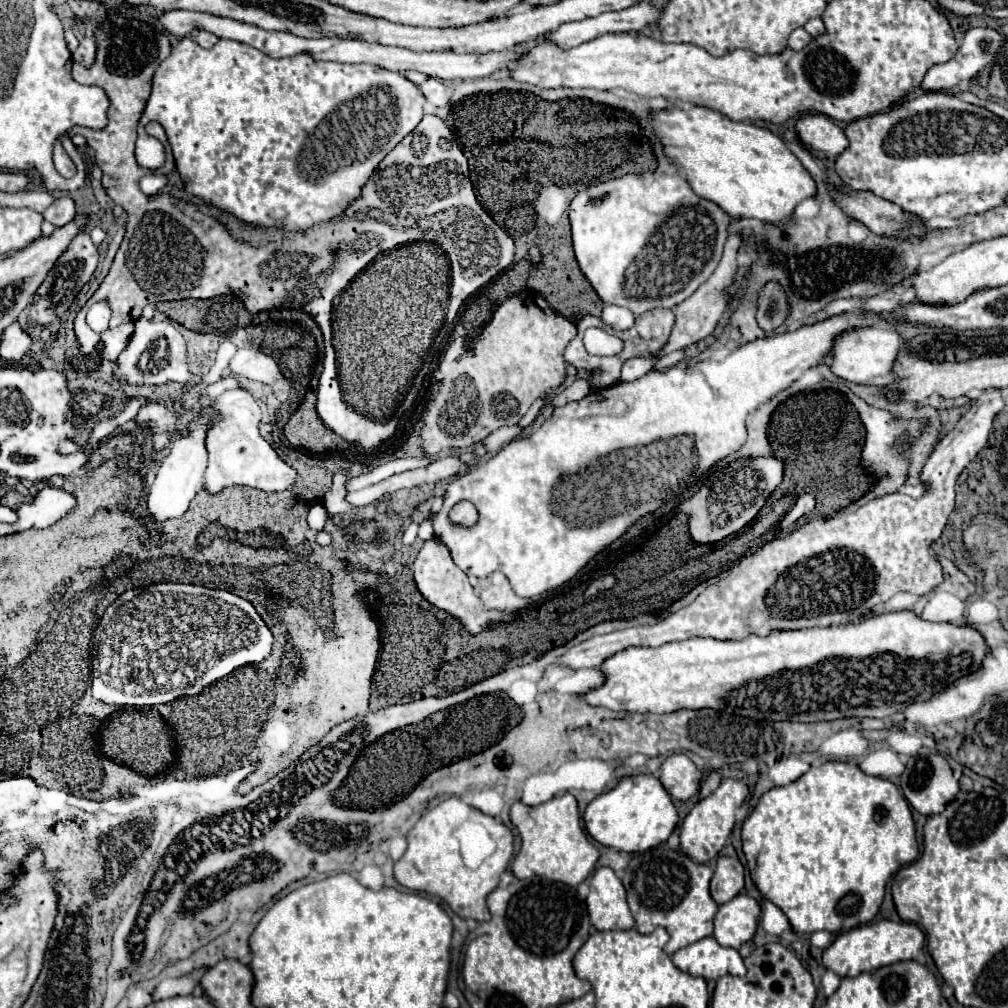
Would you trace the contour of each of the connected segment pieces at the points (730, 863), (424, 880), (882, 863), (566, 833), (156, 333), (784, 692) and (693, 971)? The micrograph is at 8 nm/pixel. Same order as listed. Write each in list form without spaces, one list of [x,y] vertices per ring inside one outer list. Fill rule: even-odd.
[[[721,856],[711,880],[711,896],[721,906],[741,892],[745,886],[745,868],[737,858]]]
[[[451,796],[419,818],[419,822],[407,834],[407,842],[407,852],[401,860],[395,862],[395,878],[399,884],[415,892],[427,892],[443,898],[461,918],[475,918],[477,922],[491,920],[485,898],[491,890],[497,888],[503,870],[513,858],[513,832],[509,826],[505,826],[499,818],[487,816],[481,810],[465,804],[461,798]]]
[[[837,760],[823,766],[813,764],[793,784],[765,792],[745,820],[741,838],[751,880],[767,900],[783,910],[797,934],[817,930],[835,934],[871,922],[879,912],[889,878],[919,856],[911,808],[899,788],[887,778],[865,774],[855,762]]]
[[[573,794],[555,796],[537,806],[525,806],[517,800],[511,806],[511,820],[521,834],[521,850],[515,856],[511,870],[517,878],[545,876],[549,880],[557,880],[569,886],[577,886],[595,870],[599,860],[599,850],[587,840],[587,834],[581,828],[579,808]]]
[[[139,318],[135,322],[133,338],[129,340],[127,348],[119,354],[117,364],[113,368],[115,380],[127,386],[143,386],[143,384],[163,384],[169,380],[175,382],[191,382],[193,376],[189,374],[185,362],[185,340],[171,322],[153,322],[147,318]]]
[[[891,612],[891,614],[879,614],[871,616],[867,620],[861,620],[859,624],[847,624],[847,626],[829,626],[829,628],[809,628],[809,630],[791,630],[791,632],[771,632],[769,636],[747,636],[745,640],[713,640],[713,638],[689,638],[681,642],[669,642],[657,648],[645,648],[645,646],[629,646],[625,650],[619,650],[617,654],[603,660],[599,670],[605,674],[605,682],[599,688],[593,688],[585,694],[585,702],[591,706],[603,706],[609,710],[625,710],[625,712],[675,712],[681,708],[717,708],[725,714],[737,714],[745,718],[755,720],[793,720],[793,722],[817,722],[817,720],[837,720],[847,716],[861,716],[861,718],[885,718],[901,708],[913,704],[913,702],[925,702],[933,694],[941,692],[949,684],[953,684],[957,678],[973,674],[981,668],[983,658],[987,656],[987,642],[985,638],[971,626],[955,626],[947,622],[929,622],[917,616],[915,612]]]
[[[713,936],[701,938],[673,954],[673,964],[691,976],[717,980],[725,974],[745,976],[747,968],[735,948],[723,948]]]

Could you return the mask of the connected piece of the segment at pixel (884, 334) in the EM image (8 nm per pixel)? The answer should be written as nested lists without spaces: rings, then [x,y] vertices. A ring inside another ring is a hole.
[[[859,328],[857,332],[849,332],[849,336],[841,336],[841,344],[837,344],[837,352],[833,352],[831,370],[847,380],[859,385],[887,385],[894,380],[893,366],[897,364],[897,354],[903,338],[893,328]]]

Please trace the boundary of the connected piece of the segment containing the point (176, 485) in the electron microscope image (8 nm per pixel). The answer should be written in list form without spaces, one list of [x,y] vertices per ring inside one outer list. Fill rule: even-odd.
[[[203,408],[199,416],[187,426],[187,434],[177,438],[171,446],[171,452],[161,460],[157,478],[153,480],[147,492],[147,512],[151,520],[165,522],[171,518],[179,518],[181,514],[185,514],[195,494],[203,488],[203,472],[205,472],[205,460],[207,460],[205,432],[209,428],[209,414],[211,414],[211,408]]]

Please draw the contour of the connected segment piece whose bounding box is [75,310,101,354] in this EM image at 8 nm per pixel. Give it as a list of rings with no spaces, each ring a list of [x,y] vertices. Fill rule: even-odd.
[[[81,310],[75,318],[75,334],[77,334],[77,340],[81,344],[81,354],[93,352],[95,346],[101,342],[101,336],[87,326],[85,316],[87,316],[87,310]]]

